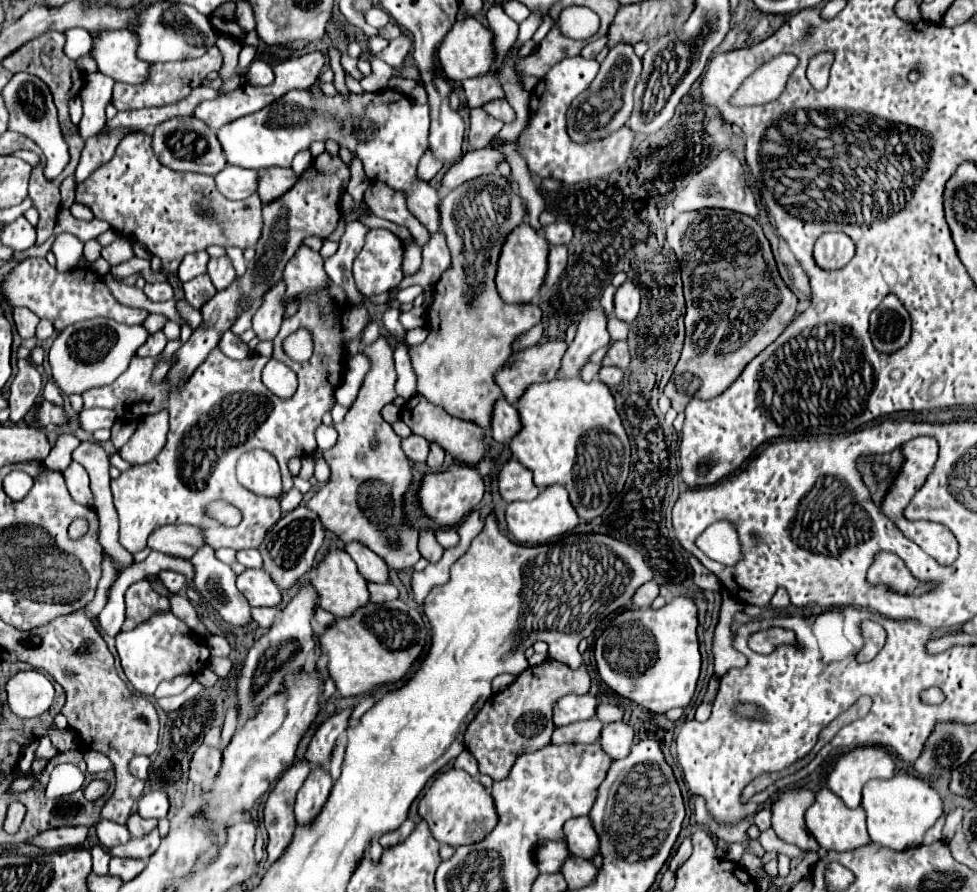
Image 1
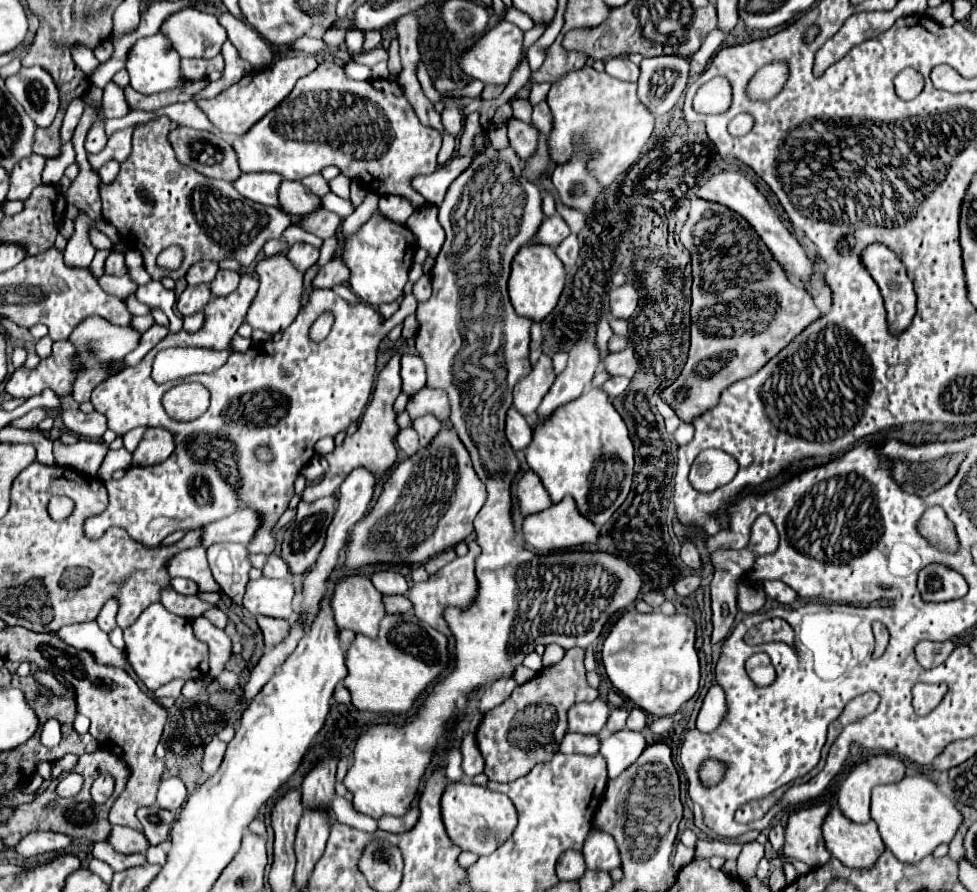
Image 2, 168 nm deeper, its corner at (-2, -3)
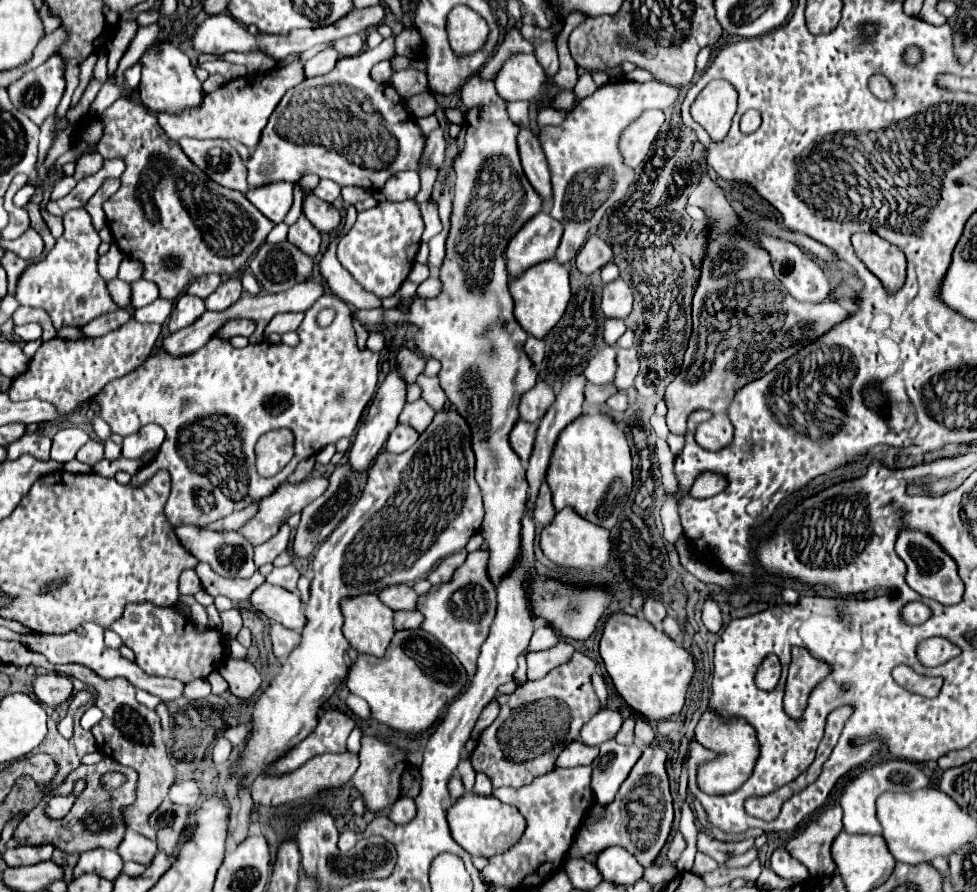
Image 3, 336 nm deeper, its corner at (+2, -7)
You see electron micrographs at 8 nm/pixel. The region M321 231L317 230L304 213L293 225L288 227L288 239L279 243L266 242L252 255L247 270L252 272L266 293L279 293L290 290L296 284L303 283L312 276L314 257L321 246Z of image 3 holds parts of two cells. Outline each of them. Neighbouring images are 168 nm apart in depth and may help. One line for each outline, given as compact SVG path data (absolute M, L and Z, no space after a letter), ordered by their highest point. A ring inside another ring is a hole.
M304 213L293 225L288 227L288 240L296 244L308 256L315 257L321 246L321 231L317 230Z
M288 239L279 243L266 242L252 255L247 270L252 272L259 285L266 293L279 293L290 290L296 284L303 283L312 276L314 257L308 256Z

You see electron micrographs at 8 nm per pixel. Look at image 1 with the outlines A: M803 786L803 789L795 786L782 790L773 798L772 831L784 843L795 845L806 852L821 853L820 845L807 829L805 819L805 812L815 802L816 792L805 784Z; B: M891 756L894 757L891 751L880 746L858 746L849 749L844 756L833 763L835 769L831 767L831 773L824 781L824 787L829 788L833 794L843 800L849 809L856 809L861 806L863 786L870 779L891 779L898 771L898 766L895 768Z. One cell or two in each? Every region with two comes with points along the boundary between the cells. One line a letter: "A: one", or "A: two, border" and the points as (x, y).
A: one
B: one

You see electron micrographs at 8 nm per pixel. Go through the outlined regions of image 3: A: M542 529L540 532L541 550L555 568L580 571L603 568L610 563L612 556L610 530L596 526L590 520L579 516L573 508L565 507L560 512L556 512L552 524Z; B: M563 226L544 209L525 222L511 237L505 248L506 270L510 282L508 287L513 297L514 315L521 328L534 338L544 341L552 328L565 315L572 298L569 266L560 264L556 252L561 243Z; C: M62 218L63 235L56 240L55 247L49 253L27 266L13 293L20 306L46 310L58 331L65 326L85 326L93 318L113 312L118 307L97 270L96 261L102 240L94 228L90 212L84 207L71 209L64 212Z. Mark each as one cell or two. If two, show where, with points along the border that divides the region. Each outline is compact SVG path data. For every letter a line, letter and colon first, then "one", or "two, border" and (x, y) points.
A: one
B: two, border (555, 259), (552, 258), (539, 262), (510, 279)
C: one

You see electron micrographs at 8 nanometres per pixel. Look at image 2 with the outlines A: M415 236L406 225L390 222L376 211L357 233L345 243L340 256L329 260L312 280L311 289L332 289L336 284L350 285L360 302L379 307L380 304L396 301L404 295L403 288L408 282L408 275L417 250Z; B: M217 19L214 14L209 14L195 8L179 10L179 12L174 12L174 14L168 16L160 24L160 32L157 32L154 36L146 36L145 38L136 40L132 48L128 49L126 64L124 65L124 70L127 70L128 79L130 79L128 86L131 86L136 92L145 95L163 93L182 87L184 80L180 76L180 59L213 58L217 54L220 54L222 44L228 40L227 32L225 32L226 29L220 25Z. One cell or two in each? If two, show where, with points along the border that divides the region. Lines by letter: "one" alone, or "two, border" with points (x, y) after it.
A: two, border (341, 255), (350, 270), (348, 283)
B: two, border (159, 32), (167, 38), (168, 45), (180, 58)

